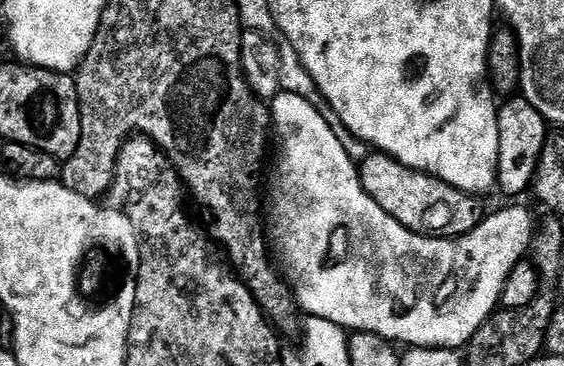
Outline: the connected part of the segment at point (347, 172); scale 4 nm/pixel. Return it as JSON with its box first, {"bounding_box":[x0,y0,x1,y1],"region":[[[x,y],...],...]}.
{"bounding_box":[264,90,536,349],"region":[[[279,90],[269,104],[268,110],[272,120],[272,131],[282,142],[282,156],[278,159],[278,167],[270,171],[270,204],[264,207],[264,231],[268,236],[268,247],[275,260],[282,259],[282,267],[285,282],[292,292],[292,299],[306,310],[307,316],[315,315],[324,321],[332,321],[336,326],[345,329],[347,332],[367,331],[376,333],[380,337],[390,340],[395,345],[403,345],[407,348],[412,347],[449,347],[451,349],[462,349],[467,346],[473,335],[490,318],[499,306],[502,291],[505,283],[518,263],[527,258],[531,250],[531,243],[536,232],[534,219],[522,207],[506,207],[503,211],[494,211],[485,216],[481,223],[476,225],[466,235],[459,235],[457,239],[440,239],[428,235],[417,235],[415,231],[409,231],[396,217],[392,217],[364,189],[360,167],[348,155],[344,145],[339,138],[332,133],[325,120],[325,114],[318,112],[308,100],[302,95],[297,95],[294,91]]]}

